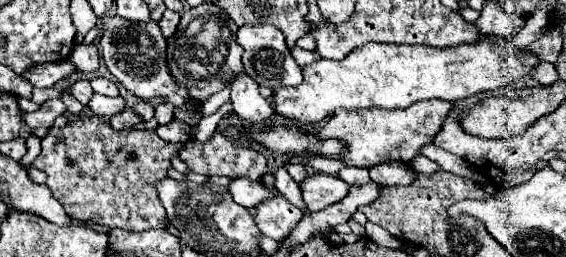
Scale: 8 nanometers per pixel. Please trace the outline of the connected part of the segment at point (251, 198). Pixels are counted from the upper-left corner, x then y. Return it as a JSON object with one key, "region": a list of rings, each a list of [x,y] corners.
{"region":[[[233,179],[231,185],[229,185],[229,191],[235,199],[235,203],[251,209],[251,207],[257,207],[261,201],[265,201],[265,197],[273,197],[273,191],[269,191],[265,185],[261,183],[253,183],[249,179]]]}

